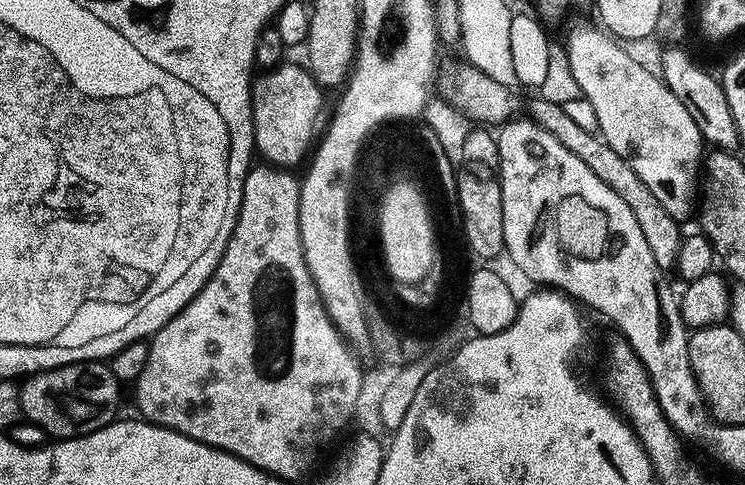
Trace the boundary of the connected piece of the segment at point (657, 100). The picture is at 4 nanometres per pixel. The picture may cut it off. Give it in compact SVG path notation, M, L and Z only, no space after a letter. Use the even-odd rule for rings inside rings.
M584 24L572 29L568 36L566 62L571 66L571 72L579 84L581 95L594 108L601 139L604 139L619 156L628 158L635 172L642 178L645 186L651 190L662 208L677 223L686 224L693 212L695 215L700 200L696 192L700 190L698 178L700 176L701 179L706 156L704 136L688 107L669 90L663 79L622 48L624 46L617 39L605 31L602 32L588 28Z

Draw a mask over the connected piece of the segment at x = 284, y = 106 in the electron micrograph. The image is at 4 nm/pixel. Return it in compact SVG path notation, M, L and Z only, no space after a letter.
M288 64L276 69L262 86L262 96L258 98L258 105L254 119L256 121L256 143L260 154L264 154L267 163L273 167L294 170L305 159L309 159L317 140L327 131L330 122L329 113L326 114L325 91L313 78L311 71Z

